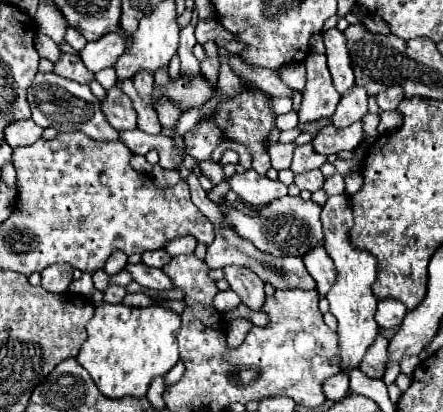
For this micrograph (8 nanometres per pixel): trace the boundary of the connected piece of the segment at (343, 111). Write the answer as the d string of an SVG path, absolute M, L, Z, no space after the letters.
M354 87L350 93L342 95L338 107L336 107L336 113L332 115L332 125L342 129L342 127L348 127L356 121L362 121L362 117L368 113L368 95L366 95L366 89L360 89L360 87Z

